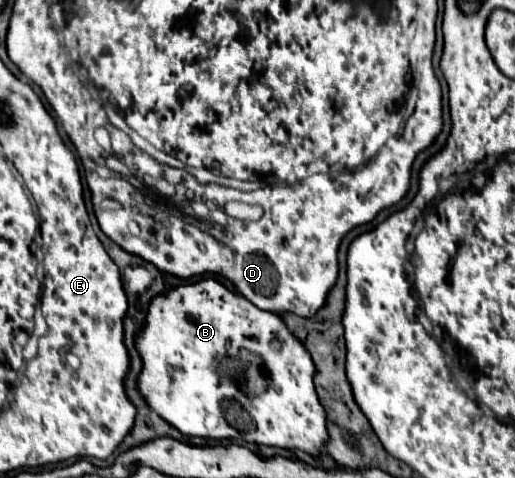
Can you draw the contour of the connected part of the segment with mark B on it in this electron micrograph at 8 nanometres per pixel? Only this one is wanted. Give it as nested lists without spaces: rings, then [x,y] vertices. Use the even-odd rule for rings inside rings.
[[[204,279],[200,283],[194,283],[194,285],[182,285],[182,287],[176,287],[172,289],[170,293],[166,295],[160,295],[160,297],[154,297],[154,301],[150,303],[150,319],[146,319],[144,327],[142,327],[142,335],[138,335],[138,351],[142,355],[142,361],[144,361],[144,367],[142,367],[142,373],[140,373],[140,379],[138,379],[138,387],[142,391],[142,395],[146,395],[146,401],[148,405],[164,419],[168,421],[172,427],[176,427],[178,431],[184,433],[184,435],[190,435],[190,437],[210,437],[210,439],[246,439],[250,443],[262,443],[262,445],[270,445],[270,447],[282,447],[282,449],[290,449],[290,451],[306,451],[310,455],[318,455],[322,449],[324,449],[324,443],[328,439],[326,435],[326,413],[322,411],[322,405],[318,403],[318,395],[314,391],[314,383],[312,383],[312,377],[314,377],[314,363],[310,359],[310,355],[306,353],[306,349],[302,349],[302,345],[298,343],[298,339],[294,339],[294,335],[290,335],[290,331],[286,331],[282,319],[278,315],[270,315],[268,311],[260,311],[258,307],[254,307],[246,297],[238,295],[238,293],[232,293],[228,291],[224,285],[220,285],[218,281],[214,279]],[[240,349],[246,349],[254,355],[258,355],[262,359],[262,365],[266,367],[268,371],[268,385],[266,389],[262,391],[262,395],[248,395],[240,389],[240,385],[234,381],[234,379],[224,379],[220,373],[218,373],[218,363],[222,357],[238,357]],[[228,401],[234,401],[234,407],[228,407]],[[204,405],[208,407],[210,405],[210,413],[204,413]],[[202,415],[210,415],[208,417],[208,423],[202,423]]]

